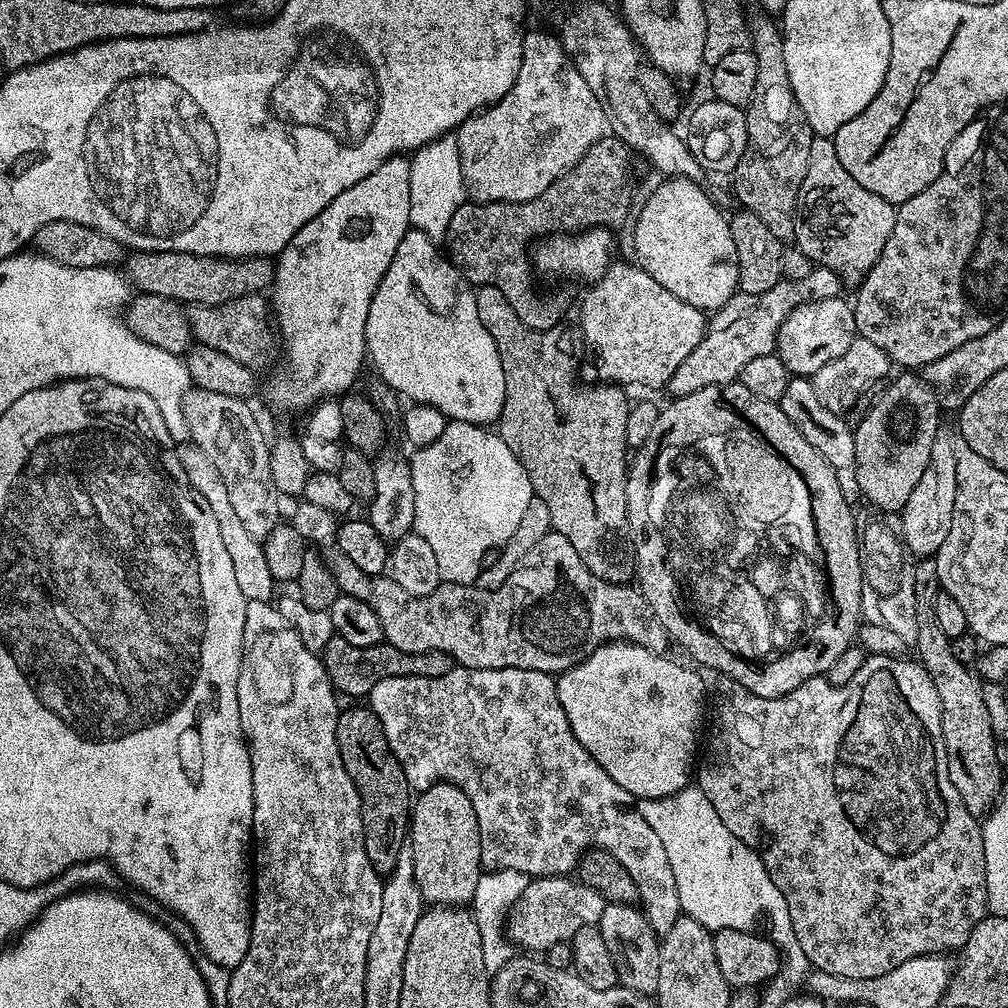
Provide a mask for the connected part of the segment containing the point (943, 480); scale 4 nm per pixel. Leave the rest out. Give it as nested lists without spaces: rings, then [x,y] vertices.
[[[941,434],[936,437],[934,450],[930,450],[930,462],[926,462],[926,470],[918,481],[918,486],[914,486],[914,491],[910,493],[910,502],[906,502],[900,518],[904,541],[913,557],[935,557],[942,542],[946,542],[946,534],[950,534],[952,525],[955,497],[956,444],[947,434]]]

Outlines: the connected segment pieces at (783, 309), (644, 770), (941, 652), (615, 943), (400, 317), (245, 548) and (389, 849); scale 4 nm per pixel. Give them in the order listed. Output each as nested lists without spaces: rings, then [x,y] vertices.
[[[813,266],[806,278],[782,278],[770,290],[766,290],[766,294],[746,294],[737,291],[724,307],[716,309],[707,321],[702,342],[694,348],[686,362],[682,362],[678,370],[674,370],[674,378],[670,378],[666,386],[669,397],[694,394],[694,390],[702,390],[706,386],[733,383],[749,361],[753,361],[758,355],[776,352],[776,336],[794,309],[810,302],[840,296],[840,287],[842,281],[837,272]]]
[[[613,642],[602,645],[598,650],[594,650],[594,654],[586,657],[582,663],[575,664],[573,668],[567,668],[565,672],[559,673],[555,677],[558,702],[562,702],[562,708],[566,710],[566,718],[570,722],[570,730],[574,730],[574,738],[578,738],[578,742],[582,742],[582,746],[596,759],[598,766],[602,766],[602,770],[606,770],[606,774],[610,774],[610,778],[614,778],[614,782],[618,782],[618,786],[622,786],[640,802],[666,798],[689,787],[691,780],[688,779],[691,776],[693,779],[694,765],[698,760],[696,743],[700,740],[700,723],[704,720],[704,700],[706,701],[704,677],[695,667],[687,668],[686,665],[671,660],[670,657],[671,655],[668,654],[651,652],[649,648],[643,648],[637,644]]]
[[[917,563],[914,582],[918,614],[918,634],[914,651],[917,652],[915,655],[919,663],[924,665],[938,690],[950,782],[954,782],[954,786],[962,794],[962,802],[966,810],[980,818],[996,807],[996,801],[1002,795],[1000,787],[1004,784],[1004,772],[1000,769],[1000,756],[996,753],[998,737],[992,731],[981,681],[979,679],[976,681],[972,677],[973,669],[969,665],[958,660],[953,641],[949,640],[947,634],[942,631],[942,626],[938,626],[938,617],[934,614],[934,602],[936,595],[942,589],[935,563]]]
[[[605,903],[598,927],[614,958],[620,979],[619,987],[634,990],[640,996],[651,997],[655,994],[659,986],[661,941],[643,911],[636,904]]]
[[[410,230],[402,238],[402,242],[398,242],[398,250],[394,250],[394,258],[370,302],[370,314],[366,318],[366,346],[368,347],[367,359],[380,371],[379,379],[401,397],[409,396],[409,401],[436,407],[452,422],[492,426],[499,421],[502,406],[506,402],[506,374],[502,374],[502,358],[498,354],[498,346],[494,346],[494,338],[490,330],[486,330],[486,326],[482,326],[480,321],[476,288],[468,283],[468,279],[463,276],[460,269],[445,255],[441,245],[431,240],[426,233]]]
[[[191,442],[181,443],[176,453],[182,470],[186,470],[188,487],[198,490],[198,494],[202,494],[206,502],[210,502],[210,510],[214,510],[214,518],[218,518],[218,531],[221,532],[222,542],[230,553],[230,562],[234,565],[234,579],[238,581],[238,587],[242,589],[245,600],[271,601],[272,591],[278,588],[278,583],[270,574],[269,563],[266,562],[266,554],[263,553],[263,543],[250,538],[243,522],[238,518],[238,513],[230,503],[230,493],[226,490],[226,482],[222,474],[218,474],[218,466],[210,462],[210,454],[206,454],[206,450],[202,450]]]
[[[348,708],[336,717],[336,737],[342,754],[342,762],[346,766],[346,774],[354,782],[360,799],[360,813],[362,814],[362,830],[364,831],[364,845],[366,846],[366,858],[370,858],[370,866],[380,877],[386,878],[398,866],[398,854],[406,847],[406,841],[410,836],[410,813],[414,803],[413,793],[408,786],[408,779],[390,746],[386,742],[386,730],[382,730],[382,722],[378,722],[378,714],[374,714],[371,708]]]

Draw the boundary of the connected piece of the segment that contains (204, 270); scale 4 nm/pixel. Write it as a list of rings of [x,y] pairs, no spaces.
[[[133,251],[126,260],[128,283],[140,294],[158,294],[181,306],[225,304],[246,294],[271,289],[276,265],[266,256],[199,256],[189,252]]]

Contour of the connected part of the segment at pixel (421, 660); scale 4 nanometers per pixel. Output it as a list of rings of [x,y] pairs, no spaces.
[[[334,635],[325,644],[322,651],[322,659],[324,668],[328,672],[328,677],[332,679],[332,686],[339,693],[345,692],[348,696],[367,697],[370,690],[374,690],[374,686],[378,686],[378,682],[382,682],[382,678],[396,678],[398,676],[441,676],[450,671],[454,666],[451,656],[445,652],[413,652],[408,653],[406,650],[398,650],[398,646],[381,642],[374,646],[350,646],[350,642],[346,642],[346,638]]]

